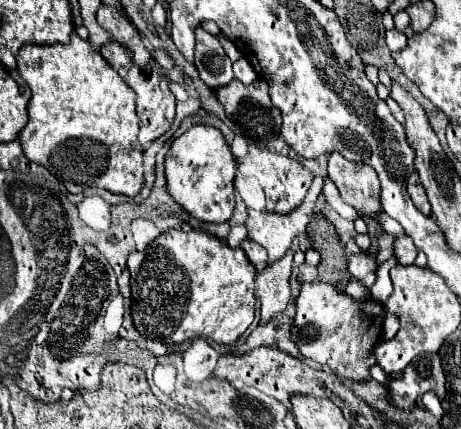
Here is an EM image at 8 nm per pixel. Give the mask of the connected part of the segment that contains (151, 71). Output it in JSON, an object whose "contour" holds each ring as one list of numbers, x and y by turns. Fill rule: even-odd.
{"contour":[[113,39,109,41,109,45,101,47,101,55,105,57,105,61,109,65,113,65,113,69,125,79,125,83,137,93,137,115,141,119,141,131,139,131,141,143,159,139,165,131,169,131,173,117,175,117,175,95,169,91,169,81,167,81,163,69,153,59,145,67,137,65,133,61,133,53,129,53,129,49,125,49,121,43,117,43]]}

